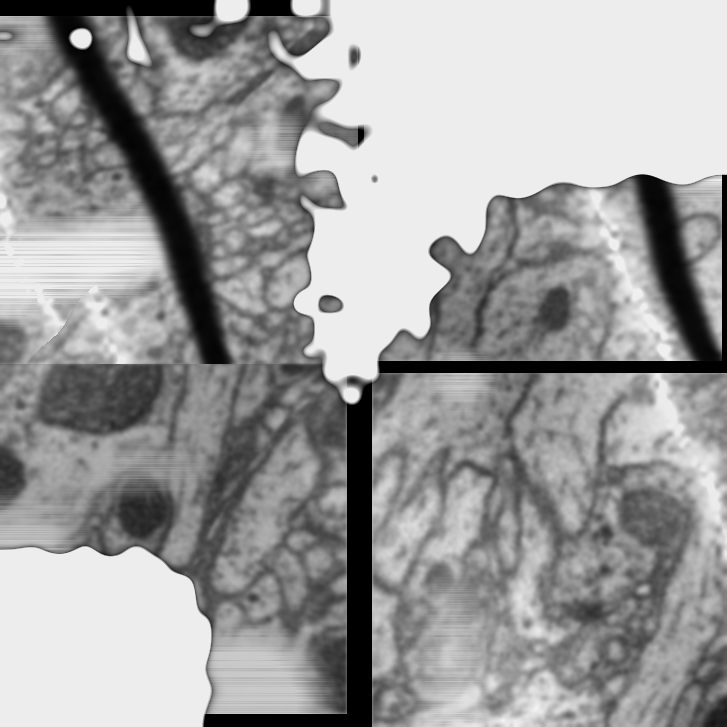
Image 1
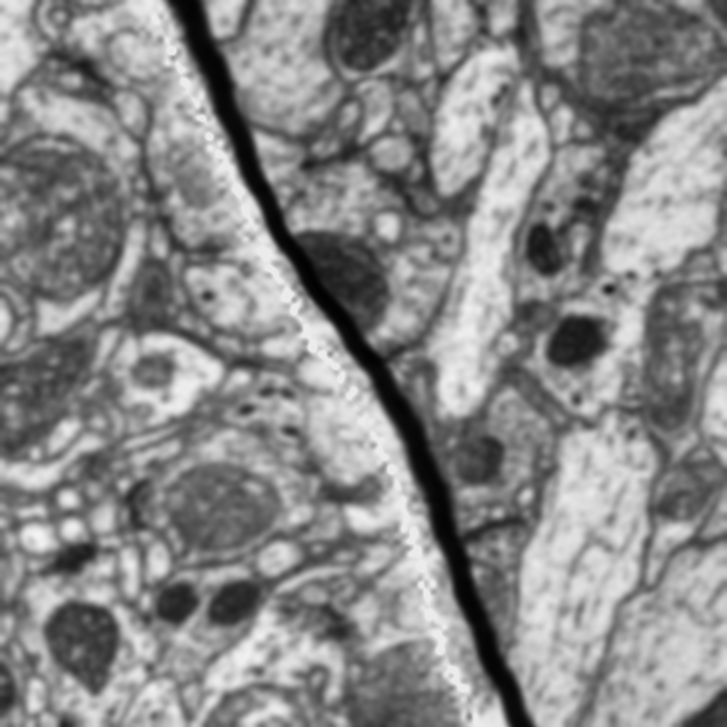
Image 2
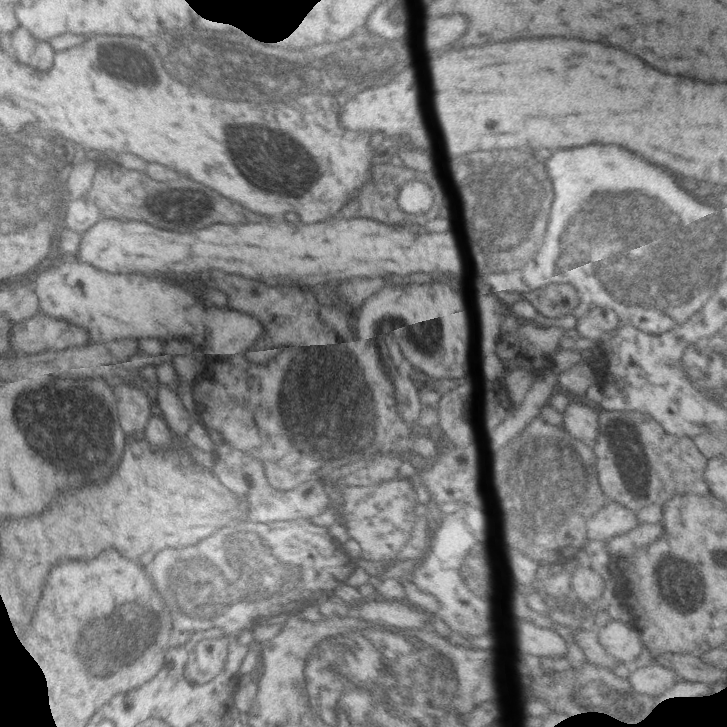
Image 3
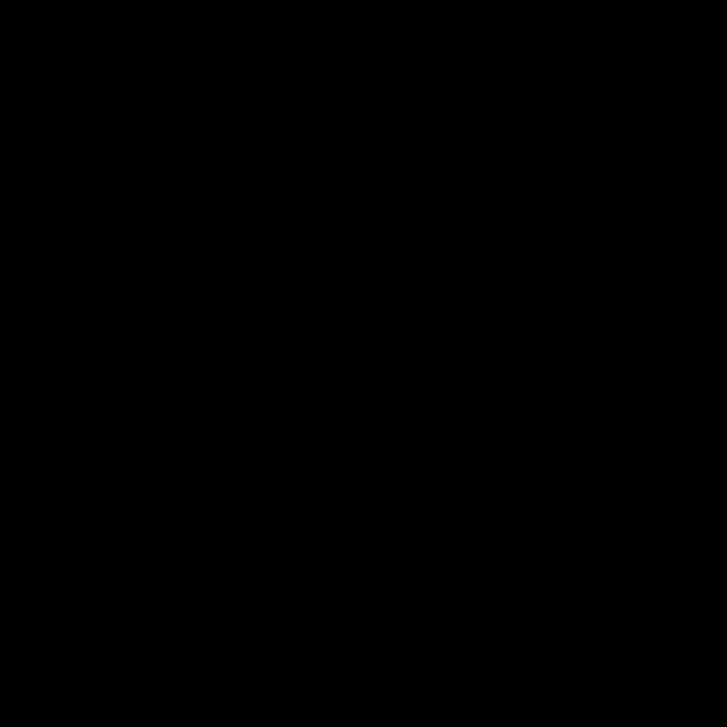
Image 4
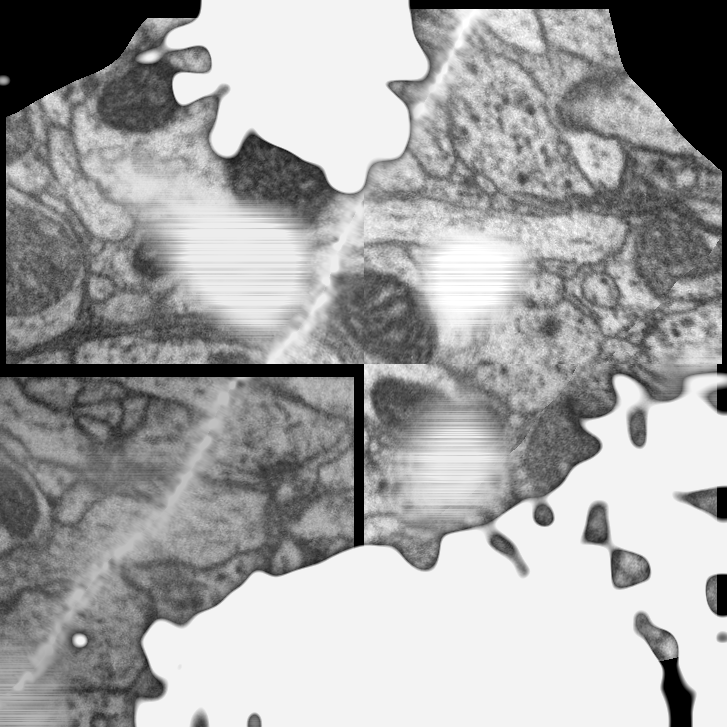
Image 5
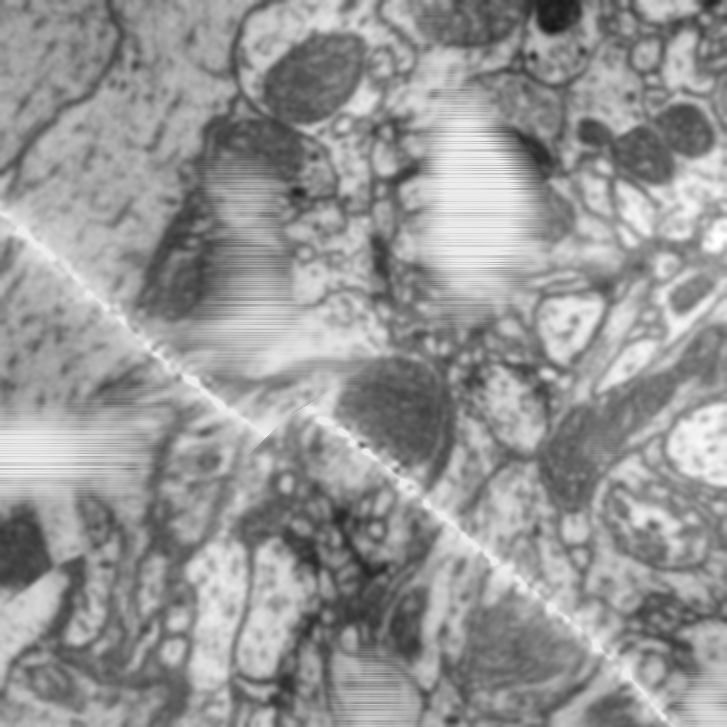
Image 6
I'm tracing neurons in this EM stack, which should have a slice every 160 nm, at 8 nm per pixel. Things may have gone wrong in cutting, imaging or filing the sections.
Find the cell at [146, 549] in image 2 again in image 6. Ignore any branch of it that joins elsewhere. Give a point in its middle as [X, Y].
[594, 187]

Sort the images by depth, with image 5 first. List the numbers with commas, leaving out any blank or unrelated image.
5, 1, 3, 2, 6

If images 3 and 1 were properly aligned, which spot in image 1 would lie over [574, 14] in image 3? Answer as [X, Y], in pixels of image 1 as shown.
[491, 395]

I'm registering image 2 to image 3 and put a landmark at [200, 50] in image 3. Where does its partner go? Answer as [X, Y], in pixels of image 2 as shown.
[709, 316]

